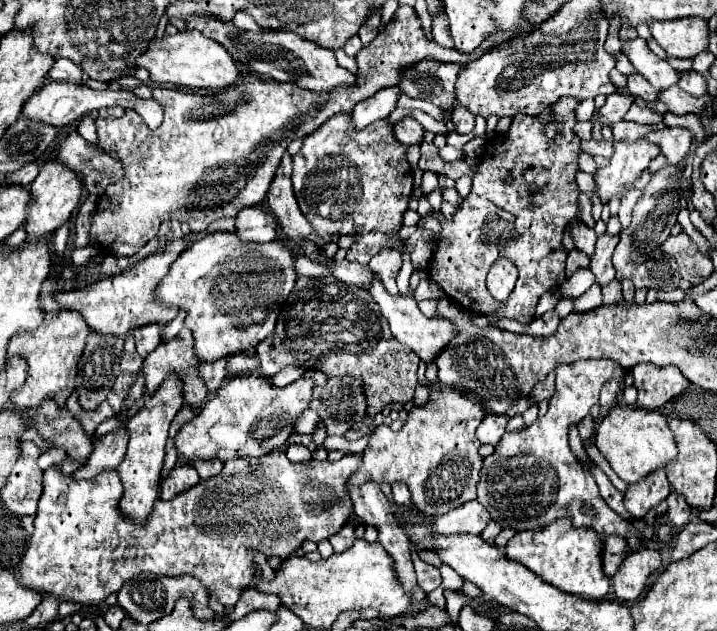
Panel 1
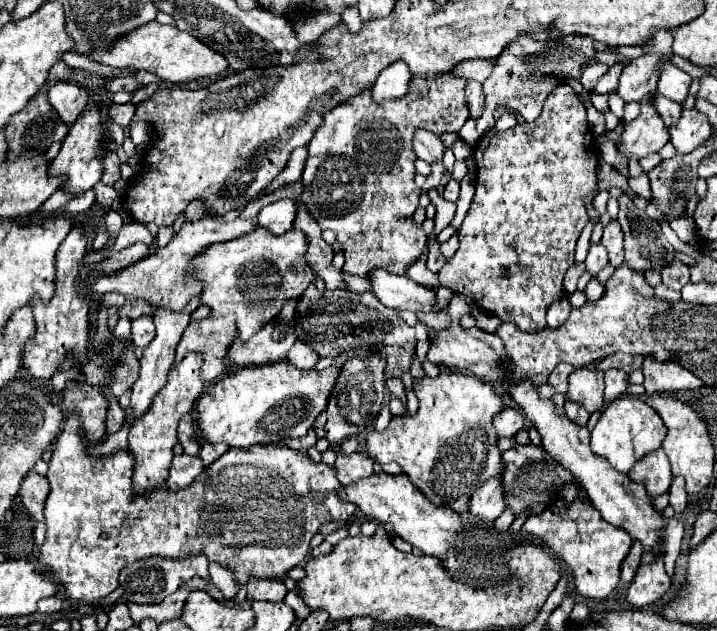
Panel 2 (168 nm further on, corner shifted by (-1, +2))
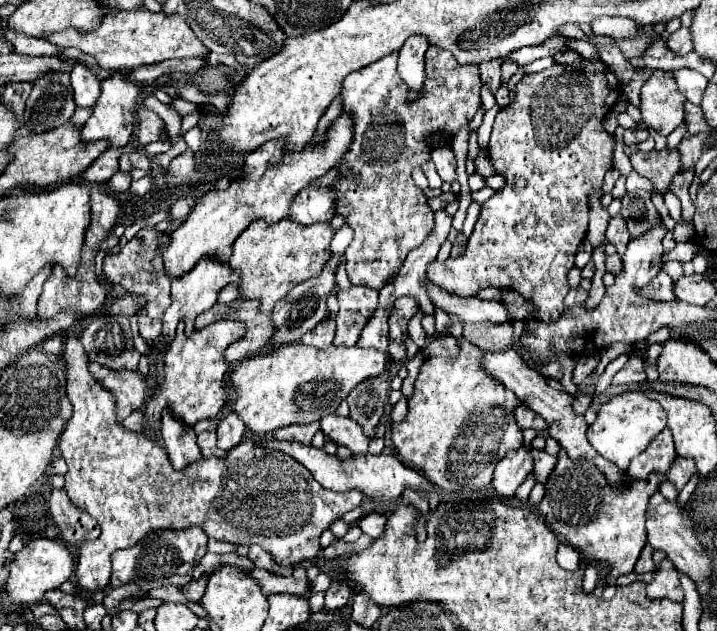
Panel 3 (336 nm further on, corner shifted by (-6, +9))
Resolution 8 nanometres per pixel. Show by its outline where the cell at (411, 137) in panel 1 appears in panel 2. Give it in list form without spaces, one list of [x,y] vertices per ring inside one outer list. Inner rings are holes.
[[[423,129],[415,131],[413,151],[419,159],[433,163],[433,161],[443,157],[443,149],[445,149],[445,145],[441,143],[441,139],[435,133],[429,133],[429,131],[423,131]]]

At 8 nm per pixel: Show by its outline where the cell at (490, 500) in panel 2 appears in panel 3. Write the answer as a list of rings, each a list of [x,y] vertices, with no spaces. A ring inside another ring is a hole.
[[[522,444],[518,450],[510,450],[494,470],[494,488],[500,496],[510,498],[514,496],[516,488],[524,482],[524,478],[532,472],[534,458],[530,454],[530,446]]]

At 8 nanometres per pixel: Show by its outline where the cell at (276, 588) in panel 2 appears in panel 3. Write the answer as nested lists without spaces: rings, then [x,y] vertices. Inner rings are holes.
[[[253,544],[249,547],[248,558],[254,562],[257,568],[265,569],[280,576],[291,576],[292,566],[280,566],[274,562],[271,554],[265,551],[260,545]]]

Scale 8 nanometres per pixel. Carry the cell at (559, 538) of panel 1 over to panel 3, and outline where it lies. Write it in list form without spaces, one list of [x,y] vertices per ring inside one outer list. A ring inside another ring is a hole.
[[[560,450],[558,464],[546,482],[540,512],[552,530],[582,556],[594,560],[596,564],[608,564],[610,582],[614,582],[620,574],[632,572],[636,560],[640,558],[640,552],[646,544],[646,504],[664,480],[664,474],[650,474],[646,480],[630,478],[624,486],[612,486],[596,464],[592,466],[590,460],[574,462],[566,450]]]

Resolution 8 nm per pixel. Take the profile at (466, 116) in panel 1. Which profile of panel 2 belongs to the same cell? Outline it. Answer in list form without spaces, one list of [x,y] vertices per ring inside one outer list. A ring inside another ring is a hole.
[[[469,81],[467,87],[465,87],[465,97],[467,97],[467,107],[469,107],[471,119],[477,119],[483,113],[483,91],[481,91],[481,83]]]

